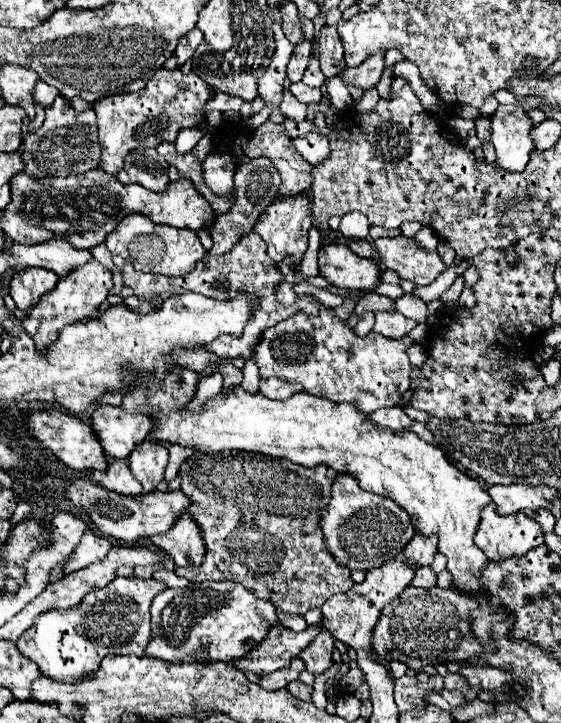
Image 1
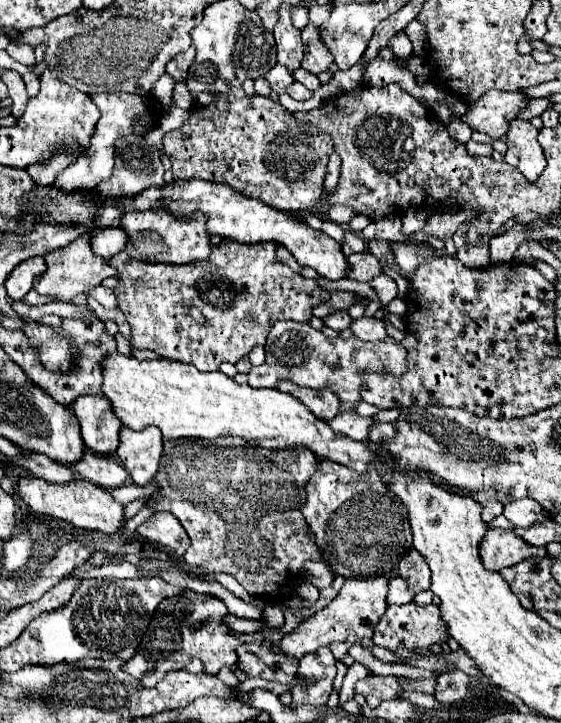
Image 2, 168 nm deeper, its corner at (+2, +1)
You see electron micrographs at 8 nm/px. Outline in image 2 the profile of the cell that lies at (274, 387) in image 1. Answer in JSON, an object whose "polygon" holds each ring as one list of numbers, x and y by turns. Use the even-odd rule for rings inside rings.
{"polygon":[[280,382,278,384,280,392,288,392,296,396,312,414,316,414,322,420,330,420,338,414,338,396,332,390,310,390,310,388,298,388,294,382]]}

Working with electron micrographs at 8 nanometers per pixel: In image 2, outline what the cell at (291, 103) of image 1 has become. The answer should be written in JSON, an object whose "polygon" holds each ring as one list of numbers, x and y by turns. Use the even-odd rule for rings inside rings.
{"polygon":[[276,64,268,74,266,74,266,80,270,82,270,86,272,86,272,90,274,92,284,92,286,90,286,86,290,86,292,82,294,82,294,78,292,78,292,74,284,68,284,66,280,66,280,64]]}

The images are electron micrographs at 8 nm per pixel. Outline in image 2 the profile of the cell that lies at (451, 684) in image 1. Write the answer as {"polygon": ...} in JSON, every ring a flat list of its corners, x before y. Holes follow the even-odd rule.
{"polygon":[[452,670,452,672,444,672,438,676,436,680,436,688,434,688,434,698,442,704,442,706,452,706,454,702,462,700,468,692,468,682,470,676,466,676,462,670]]}

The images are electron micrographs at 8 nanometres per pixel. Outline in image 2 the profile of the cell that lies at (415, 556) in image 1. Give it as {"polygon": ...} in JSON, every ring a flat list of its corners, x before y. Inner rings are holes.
{"polygon":[[414,548,400,560,400,576,406,580,408,588,414,594,430,588,430,570,426,568,424,558]]}

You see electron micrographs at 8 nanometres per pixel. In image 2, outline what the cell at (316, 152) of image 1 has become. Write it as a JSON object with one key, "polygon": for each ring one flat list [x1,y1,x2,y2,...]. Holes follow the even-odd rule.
{"polygon":[[334,152,328,160,328,176,326,176,326,196,330,196,340,180,340,156]]}

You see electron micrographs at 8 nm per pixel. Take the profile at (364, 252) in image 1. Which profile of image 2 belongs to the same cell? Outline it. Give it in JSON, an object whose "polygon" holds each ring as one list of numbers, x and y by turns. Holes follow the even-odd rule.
{"polygon":[[348,230,346,236,344,236,344,242,342,242,342,252,346,256,350,256,350,254,356,254,356,252,364,252,364,250,366,250,366,242,356,232]]}

